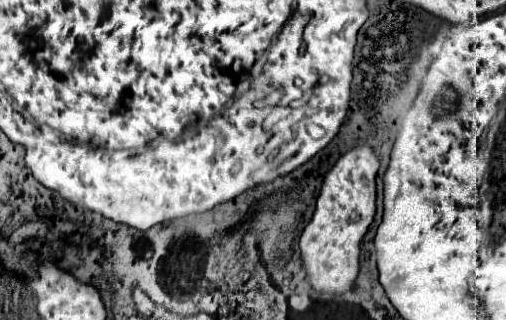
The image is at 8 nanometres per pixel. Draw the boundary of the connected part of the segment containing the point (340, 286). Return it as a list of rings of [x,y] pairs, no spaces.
[[[358,146],[344,154],[326,174],[316,212],[300,236],[300,252],[306,274],[318,292],[346,292],[358,276],[360,240],[374,220],[378,158],[370,146]]]

